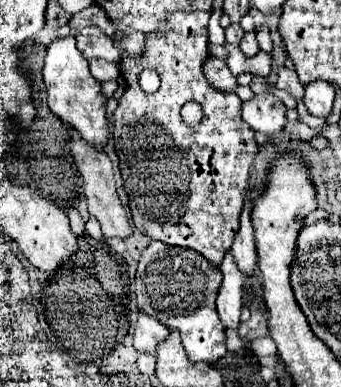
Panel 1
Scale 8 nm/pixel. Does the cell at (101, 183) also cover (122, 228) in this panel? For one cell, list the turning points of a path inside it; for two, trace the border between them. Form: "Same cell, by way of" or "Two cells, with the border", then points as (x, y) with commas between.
Same cell, by way of (111, 206)

